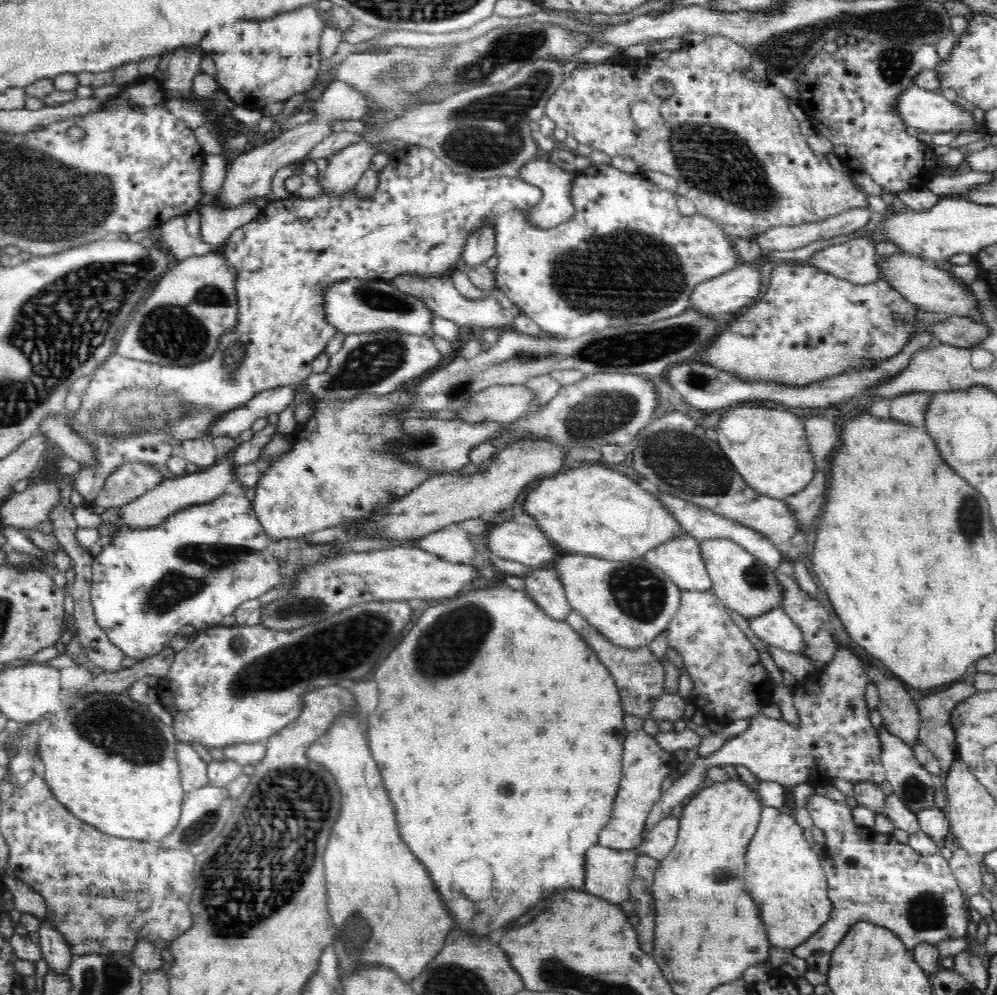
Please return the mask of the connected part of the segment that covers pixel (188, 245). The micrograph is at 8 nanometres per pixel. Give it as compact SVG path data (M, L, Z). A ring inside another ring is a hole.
M183 216L167 220L160 224L161 240L173 260L182 261L190 257L204 256L208 253L218 252L218 248L202 239L194 238L188 234Z

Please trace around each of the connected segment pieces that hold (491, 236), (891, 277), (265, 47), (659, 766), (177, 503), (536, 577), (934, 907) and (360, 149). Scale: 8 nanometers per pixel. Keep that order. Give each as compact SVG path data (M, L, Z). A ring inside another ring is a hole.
M484 222L466 240L463 252L465 270L472 270L474 266L482 266L482 264L485 265L496 254L494 246L495 232L493 227Z
M897 252L892 255L890 260L880 262L880 268L882 268L886 280L894 286L894 289L898 290L904 299L920 309L932 309L950 316L960 315L961 317L967 317L972 312L980 311L978 299L972 293L972 289L952 276L950 271L937 268L934 262Z
M314 5L300 7L298 10L281 12L274 18L262 22L249 22L240 19L238 23L226 23L214 28L203 36L199 45L204 58L214 63L218 86L228 95L228 99L237 106L261 111L267 105L285 103L294 94L300 94L310 88L314 78L321 72L323 57L318 50L318 42L323 35L325 24Z
M643 730L630 732L626 736L624 760L622 760L624 774L620 780L612 818L600 830L598 845L628 849L642 844L644 836L641 836L641 829L644 828L645 818L648 817L648 812L652 810L653 805L660 800L666 786L667 775L672 772L677 758L677 756L662 749L655 737Z
M220 460L218 464L206 465L206 470L192 474L192 476L184 476L184 478L176 478L176 480L164 478L156 488L136 497L136 500L118 507L118 520L114 522L114 530L116 530L116 524L118 524L118 528L124 526L124 528L138 528L148 531L166 523L170 516L176 514L176 512L214 502L224 494L224 488L230 482L234 482L232 468L234 466L232 466L230 460Z
M553 562L530 570L526 580L526 592L548 616L566 621L571 608L564 586L560 583L558 569Z
M816 795L809 796L806 808L811 814L813 824L825 834L824 858L832 862L836 868L836 874L828 872L828 898L832 900L834 912L822 928L818 928L804 944L793 949L794 956L808 958L817 950L832 952L836 942L844 936L844 928L848 929L856 921L866 921L875 925L886 927L901 940L906 948L911 951L920 943L938 944L941 940L948 940L966 935L966 927L969 922L969 907L966 904L964 893L958 886L956 877L952 875L952 869L948 859L944 859L940 852L932 855L924 855L913 849L908 843L896 841L892 834L880 833L874 828L857 826L852 819L852 811L845 801L836 802L830 798Z
M360 142L345 146L328 158L325 175L320 185L336 190L354 189L370 166L371 158L378 152L382 142L374 146Z

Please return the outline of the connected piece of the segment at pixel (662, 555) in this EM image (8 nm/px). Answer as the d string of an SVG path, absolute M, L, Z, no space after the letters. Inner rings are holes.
M678 534L650 549L644 559L654 568L663 569L682 592L707 592L711 590L711 581L698 543L688 534Z

